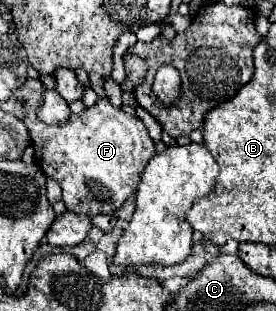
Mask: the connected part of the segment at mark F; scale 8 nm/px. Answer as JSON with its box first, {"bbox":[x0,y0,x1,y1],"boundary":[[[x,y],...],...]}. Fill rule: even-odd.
{"bbox":[24,97,156,217],"boundary":[[[100,97],[96,105],[86,107],[82,115],[70,115],[70,119],[62,125],[44,125],[36,117],[36,113],[28,115],[24,123],[30,131],[32,147],[36,151],[36,163],[46,177],[52,177],[60,183],[66,209],[84,213],[88,217],[100,213],[114,213],[118,207],[122,207],[122,203],[136,193],[136,187],[140,183],[140,173],[156,153],[154,141],[150,139],[144,123],[136,115],[128,115],[122,109],[110,105],[108,97]]]}

